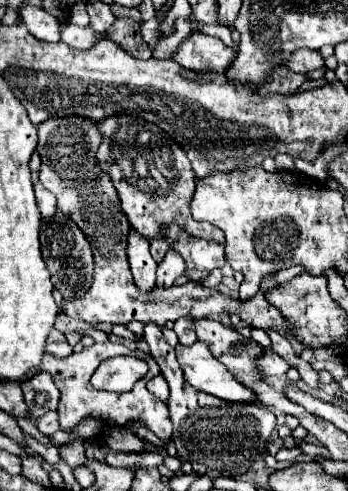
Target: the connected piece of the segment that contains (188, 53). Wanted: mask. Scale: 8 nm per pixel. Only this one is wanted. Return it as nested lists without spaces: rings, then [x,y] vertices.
[[[194,33],[174,53],[174,61],[198,73],[224,73],[236,59],[236,49],[224,45],[218,37]]]

